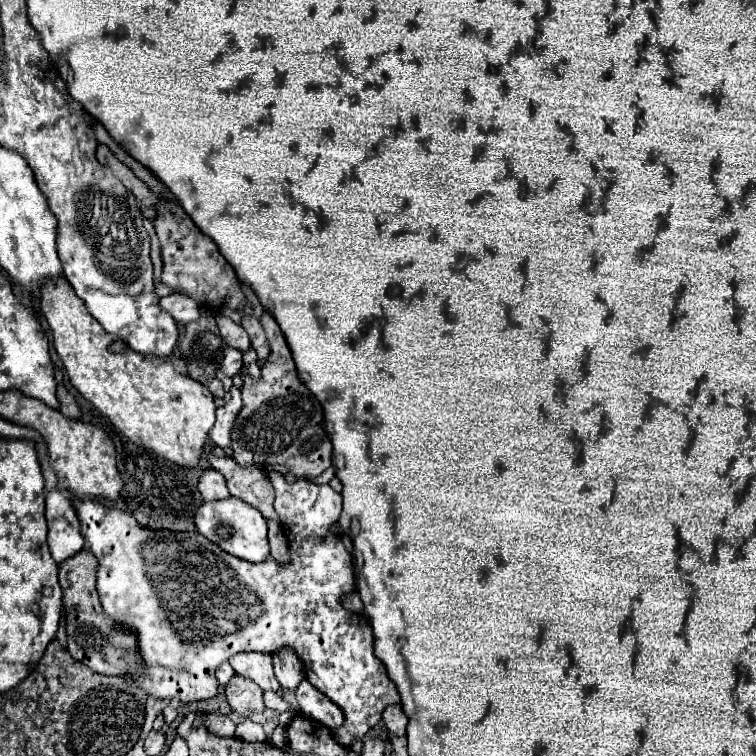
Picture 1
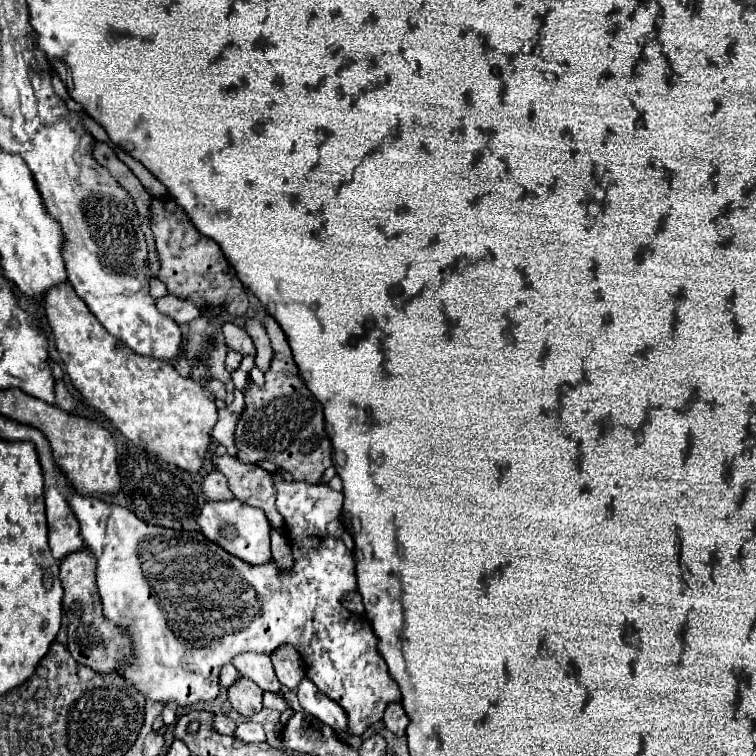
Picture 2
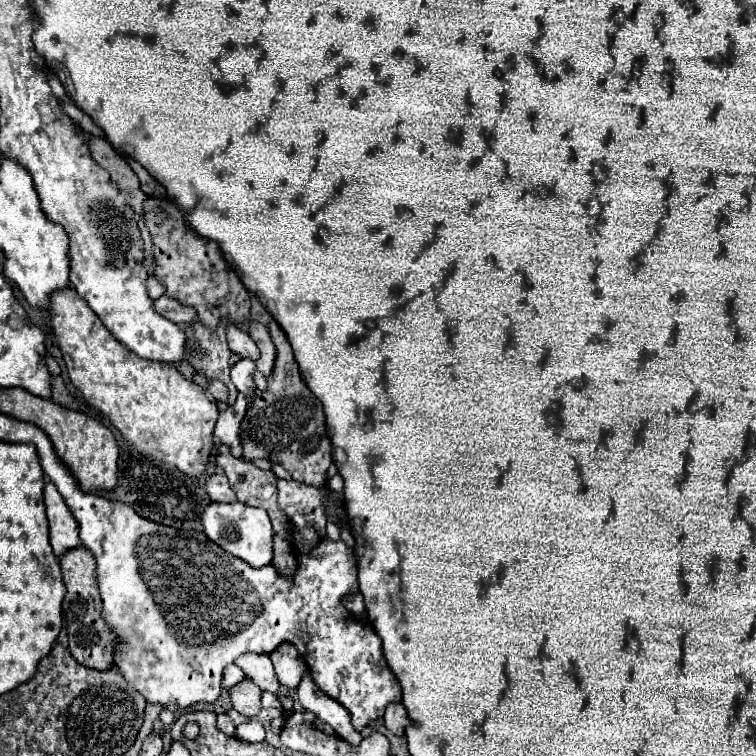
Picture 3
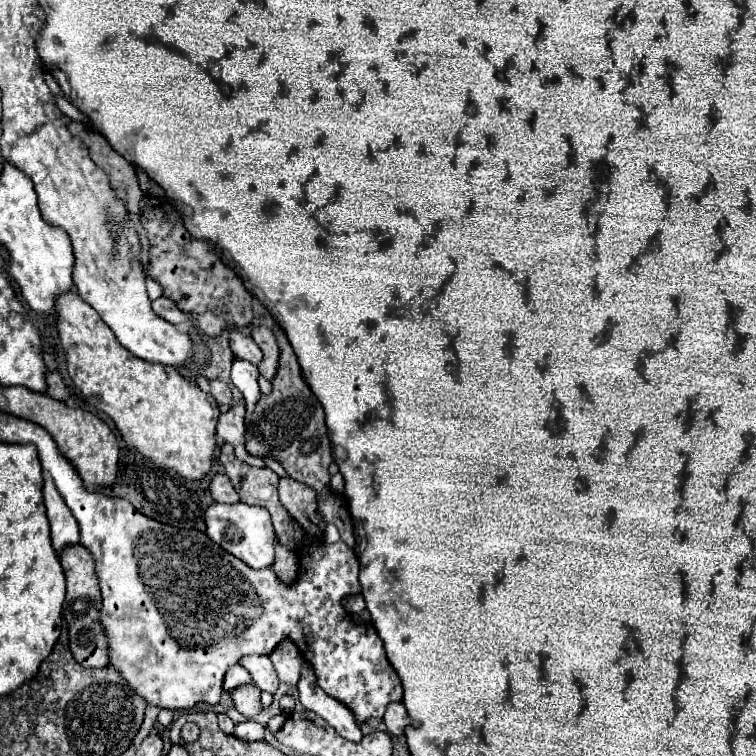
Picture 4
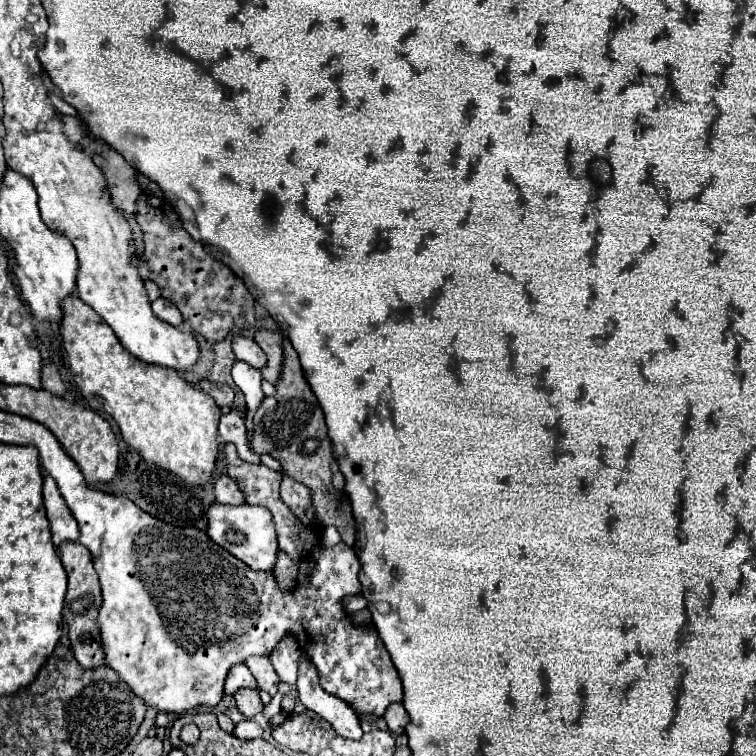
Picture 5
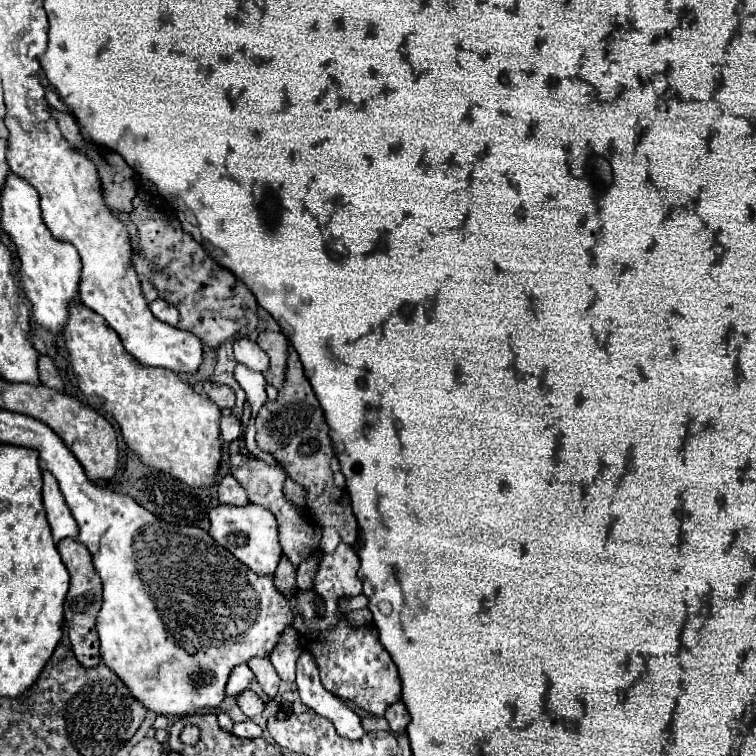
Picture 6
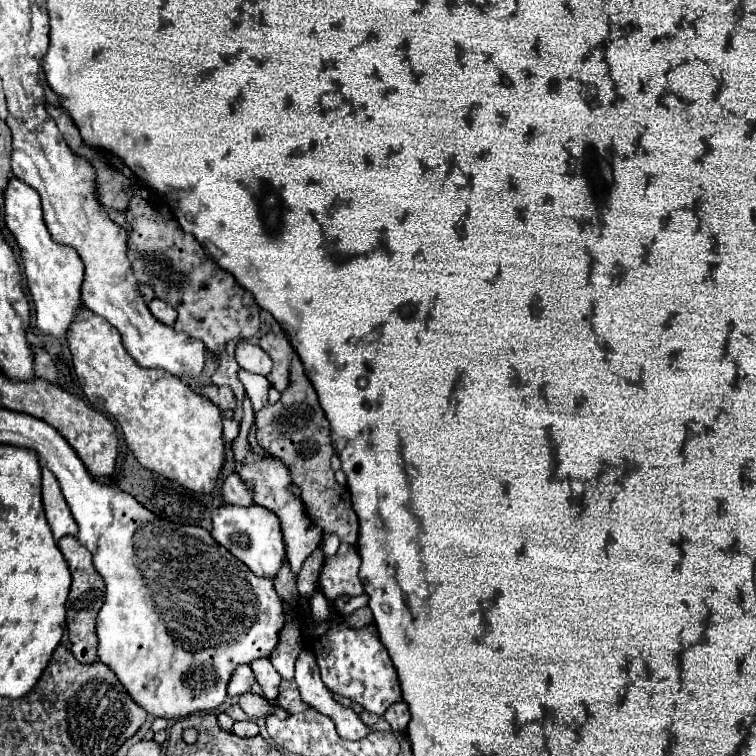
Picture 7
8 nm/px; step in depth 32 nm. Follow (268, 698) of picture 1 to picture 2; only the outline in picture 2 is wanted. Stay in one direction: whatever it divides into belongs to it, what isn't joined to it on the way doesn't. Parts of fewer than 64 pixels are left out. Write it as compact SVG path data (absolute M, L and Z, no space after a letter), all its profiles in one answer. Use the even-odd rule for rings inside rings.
M274 692L263 693L263 706L264 708L275 709L280 712L283 712L288 708L287 702Z

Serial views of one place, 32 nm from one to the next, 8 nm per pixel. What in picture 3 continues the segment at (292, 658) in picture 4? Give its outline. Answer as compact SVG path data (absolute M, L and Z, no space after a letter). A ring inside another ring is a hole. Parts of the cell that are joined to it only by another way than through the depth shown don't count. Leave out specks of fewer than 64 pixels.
M282 644L270 654L270 658L276 668L276 676L278 676L280 684L284 684L288 688L296 688L306 670L306 664L304 664L302 656L298 654L298 650L292 644Z

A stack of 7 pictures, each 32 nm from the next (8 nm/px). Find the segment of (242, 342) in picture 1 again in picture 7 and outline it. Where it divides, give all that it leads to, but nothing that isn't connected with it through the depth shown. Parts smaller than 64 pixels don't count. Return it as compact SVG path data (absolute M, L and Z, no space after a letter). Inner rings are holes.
M240 340L236 344L236 360L244 370L254 374L266 376L272 370L272 360L268 358L268 354L260 346L250 344L248 340Z

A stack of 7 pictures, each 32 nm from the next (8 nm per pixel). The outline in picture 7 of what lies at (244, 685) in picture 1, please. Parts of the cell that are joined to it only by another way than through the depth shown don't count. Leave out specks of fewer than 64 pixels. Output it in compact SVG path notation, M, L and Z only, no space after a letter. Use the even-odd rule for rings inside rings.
M246 692L238 698L238 704L240 708L248 714L248 718L256 718L256 716L264 716L268 714L270 710L270 702L258 694L252 694L252 692Z

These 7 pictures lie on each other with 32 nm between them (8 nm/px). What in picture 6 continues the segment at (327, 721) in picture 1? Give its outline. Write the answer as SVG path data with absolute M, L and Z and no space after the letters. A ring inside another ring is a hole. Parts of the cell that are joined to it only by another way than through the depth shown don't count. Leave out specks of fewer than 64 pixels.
M306 650L298 658L296 686L300 700L316 714L328 718L342 738L360 740L364 736L364 728L360 724L358 714L352 708L348 708L340 698L322 688L314 658Z

